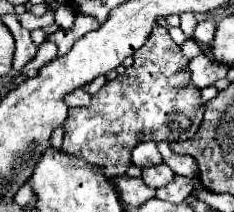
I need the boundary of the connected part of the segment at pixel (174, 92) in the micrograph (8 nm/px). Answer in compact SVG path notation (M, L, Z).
M155 26L145 46L135 50L135 62L125 74L113 80L93 94L91 104L85 108L71 108L65 120L63 150L85 158L91 166L103 168L109 178L123 176L131 166L133 148L145 140L189 140L197 132L203 118L201 92L189 78L189 60L181 54L181 48L171 40L167 28Z

